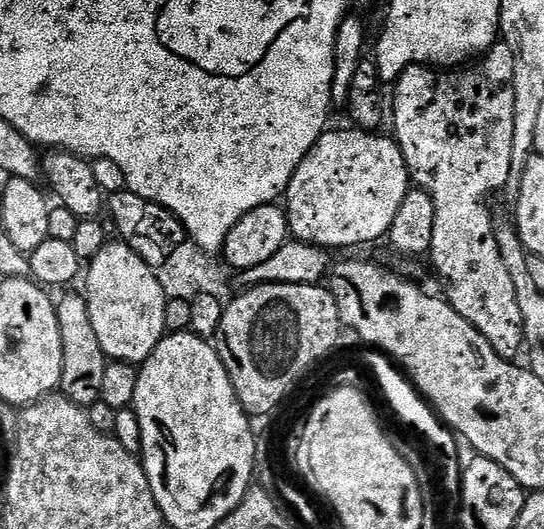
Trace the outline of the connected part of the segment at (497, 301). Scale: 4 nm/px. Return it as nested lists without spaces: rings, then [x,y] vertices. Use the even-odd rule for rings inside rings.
[[[496,42],[478,57],[474,62],[468,63],[466,66],[456,67],[454,70],[440,70],[434,66],[424,66],[414,64],[411,68],[407,68],[401,73],[399,79],[394,81],[395,101],[392,102],[391,108],[389,104],[389,120],[395,123],[395,132],[393,131],[393,139],[399,145],[401,154],[405,158],[405,166],[410,183],[414,187],[423,189],[433,198],[433,246],[429,253],[429,261],[435,267],[435,272],[439,275],[439,280],[443,283],[441,289],[442,295],[447,303],[453,306],[453,310],[457,310],[457,314],[461,314],[461,318],[465,318],[465,322],[469,322],[475,329],[482,334],[489,342],[489,346],[493,346],[493,350],[502,353],[503,348],[519,348],[524,347],[523,342],[523,323],[521,322],[521,306],[517,306],[517,293],[513,291],[513,277],[509,274],[509,269],[505,267],[505,262],[501,258],[501,250],[495,241],[495,225],[496,221],[491,220],[491,208],[487,203],[491,200],[491,195],[495,191],[497,193],[506,186],[506,180],[509,178],[510,172],[510,155],[513,147],[513,116],[514,116],[514,56],[512,50],[504,42]]]

